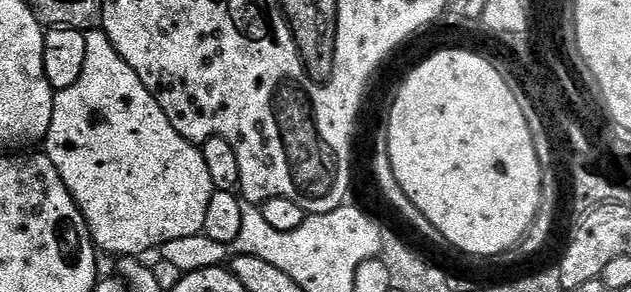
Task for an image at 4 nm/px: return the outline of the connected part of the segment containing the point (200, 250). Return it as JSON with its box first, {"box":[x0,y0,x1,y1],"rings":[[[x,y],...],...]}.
{"box":[44,28,230,273],"rings":[[[90,28],[85,31],[85,35],[88,52],[85,53],[84,72],[72,88],[59,90],[54,95],[52,124],[49,125],[49,132],[46,133],[44,139],[44,153],[52,160],[52,164],[55,164],[56,170],[60,173],[60,178],[64,180],[74,203],[80,208],[81,214],[89,225],[90,235],[93,237],[95,247],[103,253],[106,251],[116,255],[116,258],[138,258],[144,256],[142,254],[156,249],[157,246],[164,245],[165,242],[182,242],[185,238],[189,238],[188,244],[184,244],[180,248],[179,271],[181,273],[202,271],[206,268],[225,265],[227,263],[225,260],[230,254],[229,249],[220,247],[205,234],[202,234],[204,231],[204,216],[208,216],[208,200],[212,200],[215,188],[212,184],[212,176],[208,176],[208,168],[204,165],[204,156],[201,149],[183,131],[172,128],[168,116],[164,116],[164,108],[160,108],[160,104],[144,87],[140,76],[137,76],[136,72],[120,56],[120,52],[116,52],[116,48],[112,44],[112,40],[108,40],[105,30]]]}

